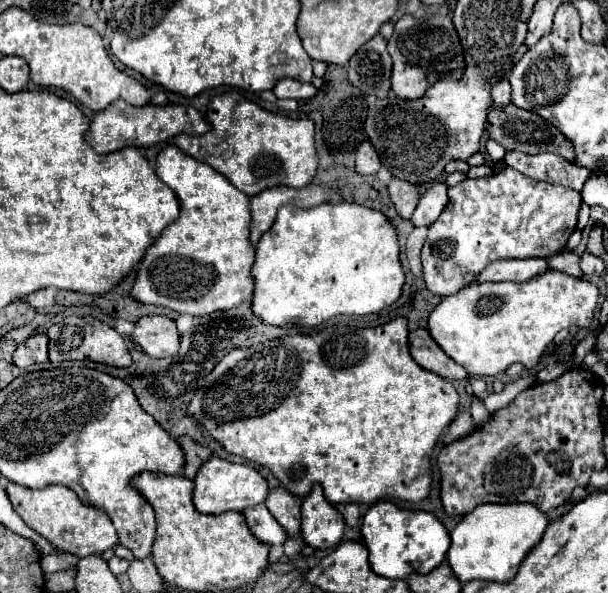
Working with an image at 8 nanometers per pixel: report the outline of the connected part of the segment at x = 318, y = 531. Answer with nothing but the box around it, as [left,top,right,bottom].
[301,485,343,549]

